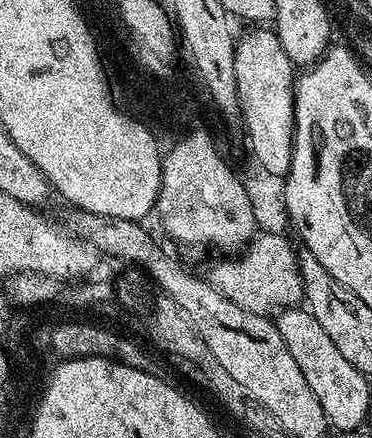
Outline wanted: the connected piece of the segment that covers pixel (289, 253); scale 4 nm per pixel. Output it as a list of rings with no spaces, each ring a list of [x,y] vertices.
[[[262,233],[237,254],[235,261],[218,261],[210,269],[208,282],[224,299],[244,311],[270,315],[273,309],[286,309],[303,300],[304,278],[300,257],[281,233]]]

